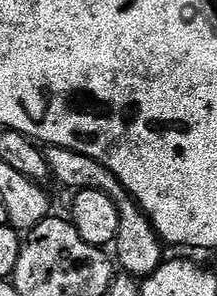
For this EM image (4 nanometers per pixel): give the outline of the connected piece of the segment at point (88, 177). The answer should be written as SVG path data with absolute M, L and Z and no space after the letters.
M47 146L45 150L47 163L51 169L51 178L59 181L63 186L72 186L72 191L100 190L105 192L117 204L119 227L113 243L113 254L121 267L122 273L131 274L132 277L142 280L165 261L165 243L155 230L147 213L131 198L131 193L125 189L113 176L113 172L105 164L97 164L93 156L81 156L81 152L73 152L69 148L60 146Z

